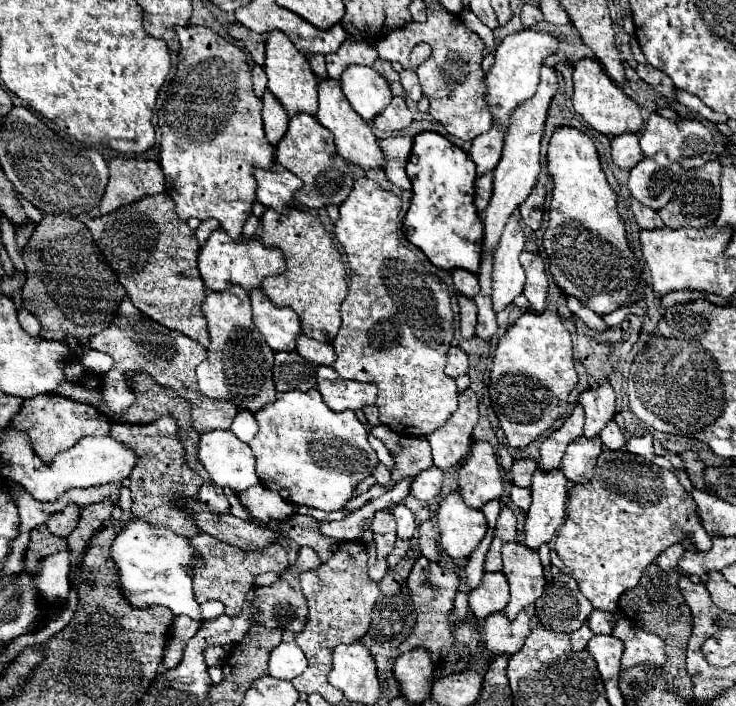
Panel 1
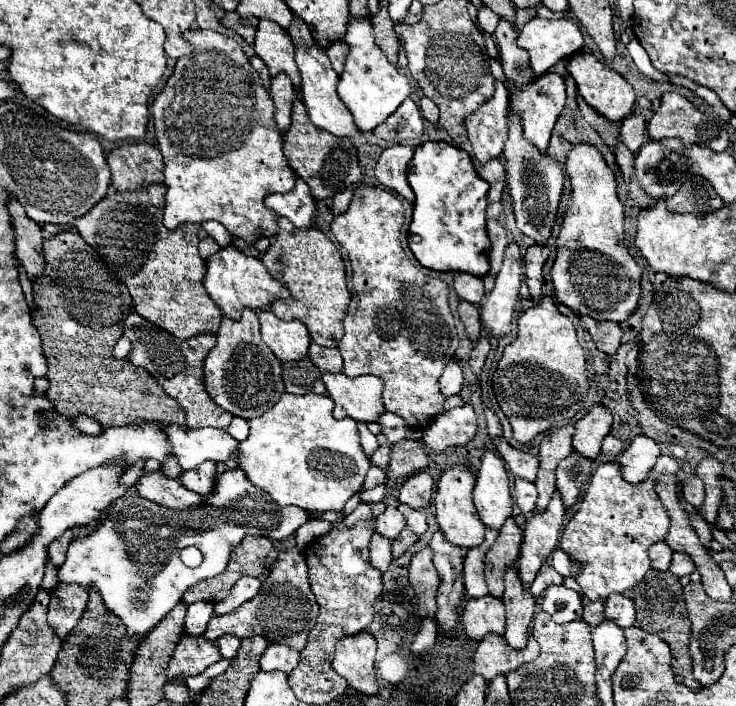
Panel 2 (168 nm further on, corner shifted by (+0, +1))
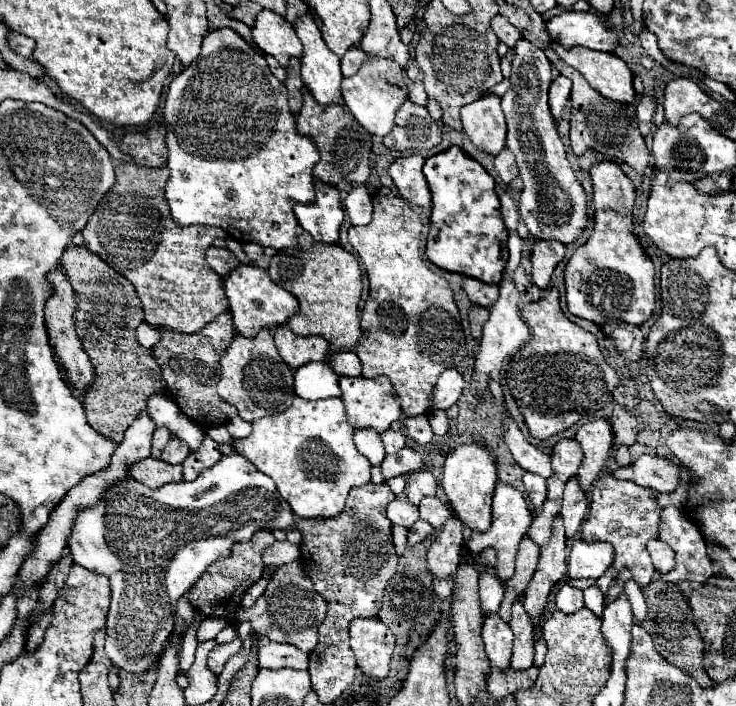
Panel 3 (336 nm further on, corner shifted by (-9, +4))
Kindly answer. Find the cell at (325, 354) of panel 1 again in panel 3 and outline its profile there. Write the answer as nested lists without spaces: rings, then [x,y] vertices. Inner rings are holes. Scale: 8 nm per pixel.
[[[340,350],[340,352],[330,354],[328,364],[334,368],[334,372],[338,376],[360,376],[360,372],[362,372],[358,356],[350,350]]]

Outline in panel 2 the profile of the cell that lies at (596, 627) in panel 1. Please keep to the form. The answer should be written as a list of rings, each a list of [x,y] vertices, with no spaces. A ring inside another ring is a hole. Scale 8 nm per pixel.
[[[613,593],[605,601],[605,617],[617,621],[619,627],[631,627],[635,625],[635,605],[629,597],[621,593]]]

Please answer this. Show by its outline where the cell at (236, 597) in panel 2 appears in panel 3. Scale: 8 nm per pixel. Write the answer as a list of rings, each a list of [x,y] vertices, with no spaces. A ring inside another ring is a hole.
[[[208,618],[206,622],[202,622],[202,630],[198,630],[200,642],[204,642],[204,640],[214,640],[216,634],[218,634],[222,628],[226,628],[226,626],[228,626],[226,618]]]

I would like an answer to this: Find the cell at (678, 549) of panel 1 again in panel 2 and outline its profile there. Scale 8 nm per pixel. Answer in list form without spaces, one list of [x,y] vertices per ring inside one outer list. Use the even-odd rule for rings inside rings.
[[[663,541],[655,543],[649,547],[649,559],[651,559],[651,567],[657,571],[667,571],[669,563],[671,563],[671,555],[673,551],[669,549],[669,545],[665,545]]]

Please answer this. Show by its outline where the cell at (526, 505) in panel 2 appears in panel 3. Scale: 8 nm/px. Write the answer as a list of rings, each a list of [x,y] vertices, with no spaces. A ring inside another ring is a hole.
[[[524,472],[524,480],[522,482],[524,482],[524,488],[526,488],[528,500],[534,504],[536,510],[540,510],[544,500],[546,500],[546,480],[542,476]]]

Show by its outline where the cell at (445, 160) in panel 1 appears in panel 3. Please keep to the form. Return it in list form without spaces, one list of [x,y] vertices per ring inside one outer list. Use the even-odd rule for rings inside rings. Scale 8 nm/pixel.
[[[450,146],[426,158],[424,176],[432,192],[430,232],[426,242],[428,260],[442,270],[498,284],[508,260],[508,230],[500,216],[494,178],[458,146]]]

